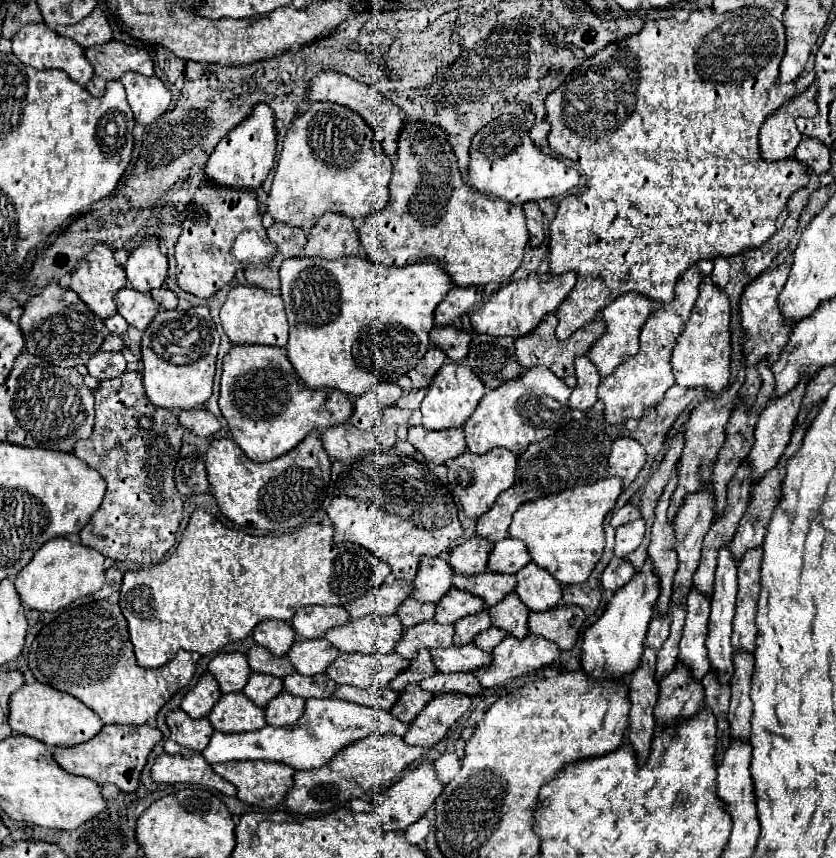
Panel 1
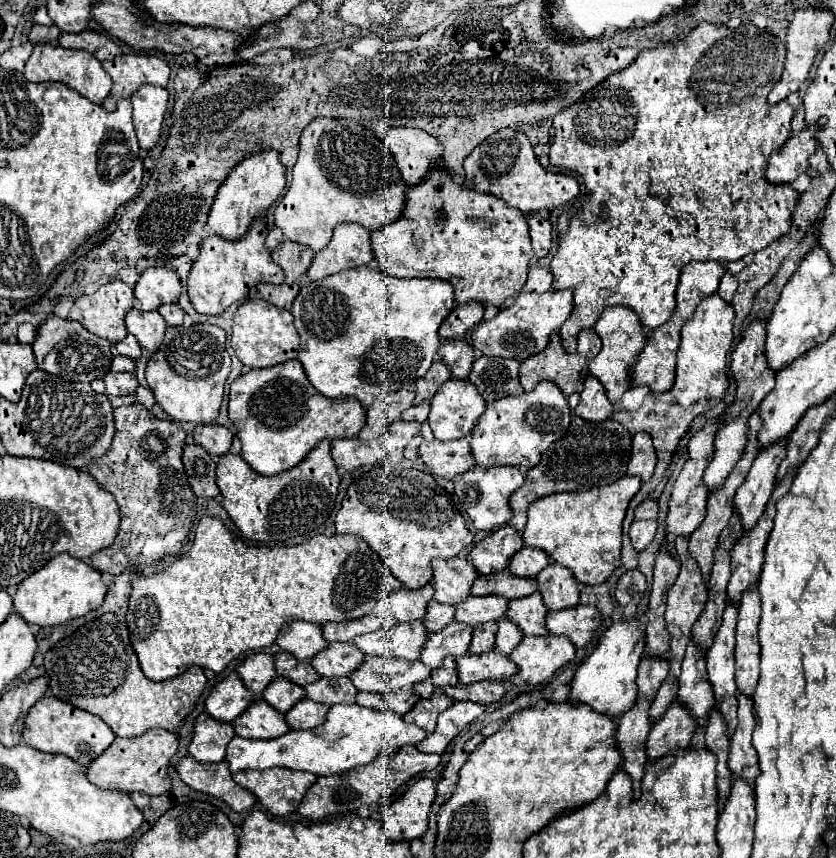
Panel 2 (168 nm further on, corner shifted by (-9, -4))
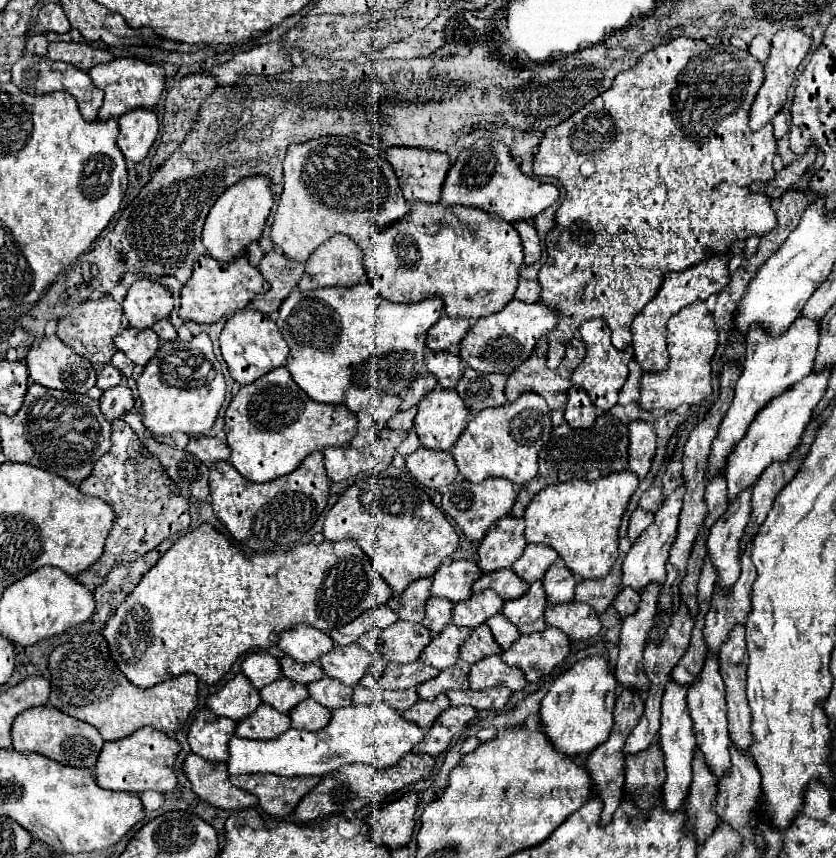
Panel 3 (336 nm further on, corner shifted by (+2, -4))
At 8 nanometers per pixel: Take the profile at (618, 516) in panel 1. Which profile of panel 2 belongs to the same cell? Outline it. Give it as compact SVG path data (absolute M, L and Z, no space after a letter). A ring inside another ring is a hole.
M647 498L643 500L637 510L635 510L635 520L655 520L657 518L657 510L659 510L659 504L655 498Z

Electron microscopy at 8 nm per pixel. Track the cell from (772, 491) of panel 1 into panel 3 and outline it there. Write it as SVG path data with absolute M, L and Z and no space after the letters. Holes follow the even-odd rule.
M746 542L742 554L742 574L732 588L720 588L718 584L714 586L710 610L706 614L704 640L708 644L708 650L716 654L720 650L720 644L724 644L724 640L728 638L734 624L746 622L746 616L750 612L750 590L756 580L756 568L752 564L750 554L752 542Z

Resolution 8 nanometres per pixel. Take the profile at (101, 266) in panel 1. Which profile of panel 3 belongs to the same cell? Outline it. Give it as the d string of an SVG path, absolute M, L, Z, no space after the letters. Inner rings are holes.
M104 294L98 300L86 300L86 302L82 302L80 310L72 310L68 316L60 318L58 320L56 336L60 340L64 340L64 344L68 344L76 352L80 352L82 356L88 356L88 360L92 360L92 364L106 364L106 362L110 362L112 354L116 352L114 336L120 334L122 328L124 328L122 314L124 312L122 312L120 302L116 302L110 294Z

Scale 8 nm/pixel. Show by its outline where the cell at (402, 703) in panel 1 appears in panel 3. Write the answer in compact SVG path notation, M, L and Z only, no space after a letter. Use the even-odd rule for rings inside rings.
M440 694L440 696L436 696L436 700L432 700L432 702L418 700L412 708L408 708L406 712L402 712L402 718L414 722L414 724L420 726L424 732L428 732L430 726L434 724L434 720L436 720L436 716L438 716L442 710L446 710L448 706L450 706L450 702L448 702L446 694Z

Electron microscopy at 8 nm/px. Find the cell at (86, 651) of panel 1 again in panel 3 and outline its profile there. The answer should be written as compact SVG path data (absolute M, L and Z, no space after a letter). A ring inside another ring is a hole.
M100 632L74 634L66 644L54 648L48 658L50 698L48 704L60 712L84 720L98 728L104 740L120 740L138 728L152 726L160 732L180 730L188 714L198 704L198 678L180 674L162 682L162 688L138 688L116 666L110 656L108 642Z

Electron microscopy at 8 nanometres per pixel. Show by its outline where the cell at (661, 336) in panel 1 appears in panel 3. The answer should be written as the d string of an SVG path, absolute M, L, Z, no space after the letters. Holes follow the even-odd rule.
M718 256L712 260L704 260L694 264L684 272L670 272L656 298L644 308L636 320L632 322L632 348L634 360L642 368L642 372L664 372L668 366L668 350L666 350L666 322L680 312L684 306L692 302L702 302L710 294L718 294L728 284L728 256Z

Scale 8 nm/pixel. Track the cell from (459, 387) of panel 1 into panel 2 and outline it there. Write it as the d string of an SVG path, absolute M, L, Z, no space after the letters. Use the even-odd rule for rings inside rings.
M447 380L431 398L429 426L435 440L465 438L483 410L485 402L469 380Z

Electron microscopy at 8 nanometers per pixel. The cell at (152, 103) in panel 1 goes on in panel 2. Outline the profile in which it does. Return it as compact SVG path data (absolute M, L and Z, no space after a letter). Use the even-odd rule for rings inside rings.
M145 84L133 94L131 102L133 102L133 126L139 146L143 150L153 150L161 136L169 94L165 88Z

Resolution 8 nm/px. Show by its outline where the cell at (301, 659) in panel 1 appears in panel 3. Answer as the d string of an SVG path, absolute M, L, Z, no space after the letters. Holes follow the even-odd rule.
M358 644L334 646L330 652L322 654L318 658L318 662L320 662L320 668L324 670L326 676L336 678L348 686L356 686L358 680L362 678L362 674L366 670L370 670L372 666L380 668L380 672L386 666L386 662L380 656L366 652Z

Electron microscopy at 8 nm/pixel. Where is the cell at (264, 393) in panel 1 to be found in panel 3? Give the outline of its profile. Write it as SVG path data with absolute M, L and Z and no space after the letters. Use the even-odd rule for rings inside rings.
M280 366L260 380L240 386L224 414L226 442L232 450L230 462L250 482L270 482L300 466L314 450L346 446L356 434L356 414L344 404L318 404L310 400L292 380L286 366Z

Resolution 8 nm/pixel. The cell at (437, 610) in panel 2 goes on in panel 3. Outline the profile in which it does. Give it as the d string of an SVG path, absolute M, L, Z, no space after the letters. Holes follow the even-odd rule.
M430 598L426 602L426 616L422 624L432 632L432 636L440 634L442 628L450 622L452 618L452 602L450 600L440 600L440 598Z

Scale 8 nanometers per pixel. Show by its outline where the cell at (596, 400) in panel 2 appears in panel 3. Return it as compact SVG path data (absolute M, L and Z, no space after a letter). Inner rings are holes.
M570 386L564 418L572 428L592 428L596 420L596 406L592 406L590 396L582 388Z

